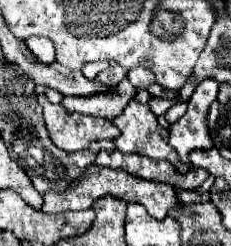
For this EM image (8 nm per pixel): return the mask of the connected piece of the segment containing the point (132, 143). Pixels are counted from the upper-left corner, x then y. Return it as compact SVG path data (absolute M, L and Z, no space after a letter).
M130 101L112 123L120 129L120 137L114 139L118 151L142 153L150 159L168 159L180 173L186 173L188 165L180 161L178 153L174 153L174 147L168 143L168 129L158 125L148 105Z

